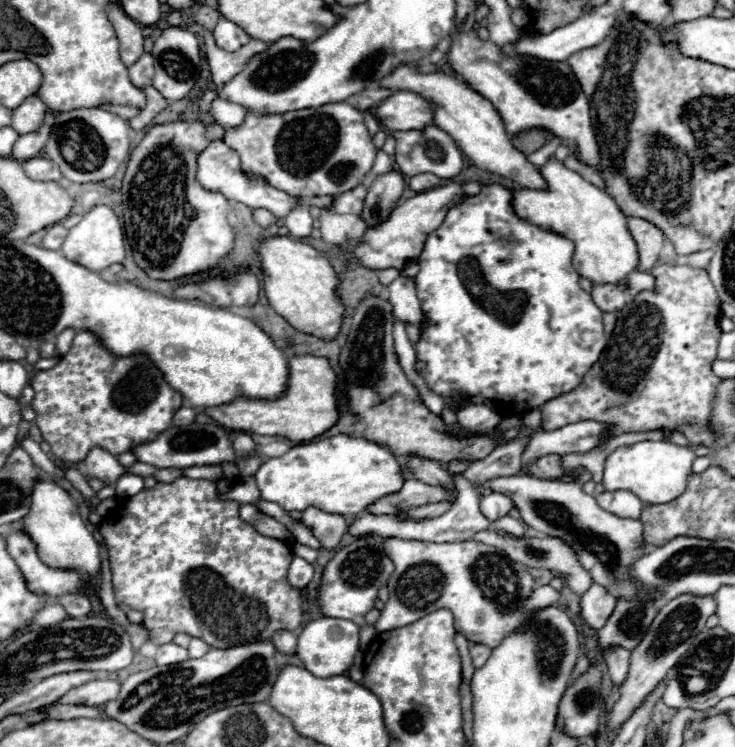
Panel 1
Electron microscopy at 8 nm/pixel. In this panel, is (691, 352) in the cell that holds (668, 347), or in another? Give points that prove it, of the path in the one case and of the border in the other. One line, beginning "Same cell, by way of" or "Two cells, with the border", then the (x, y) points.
Same cell, by way of (680, 352)

